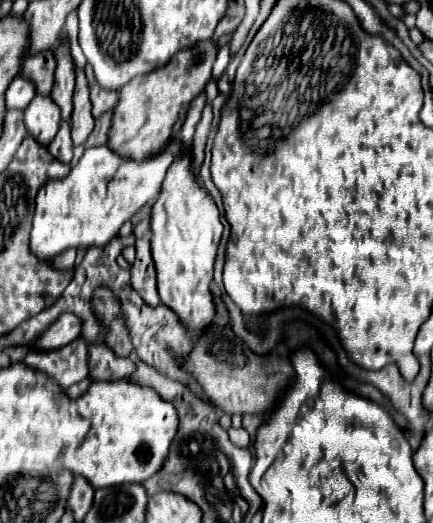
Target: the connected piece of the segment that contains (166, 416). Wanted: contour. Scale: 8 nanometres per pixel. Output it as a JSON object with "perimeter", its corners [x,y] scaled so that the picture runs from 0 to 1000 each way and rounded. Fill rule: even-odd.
{"perimeter":[[[293,725],[219,728],[169,774],[182,793],[210,801],[215,816],[187,855],[164,874],[150,874],[150,893],[201,912],[219,935],[330,924],[376,897],[390,855],[413,824],[413,793],[404,778],[367,763],[349,740]]]}

